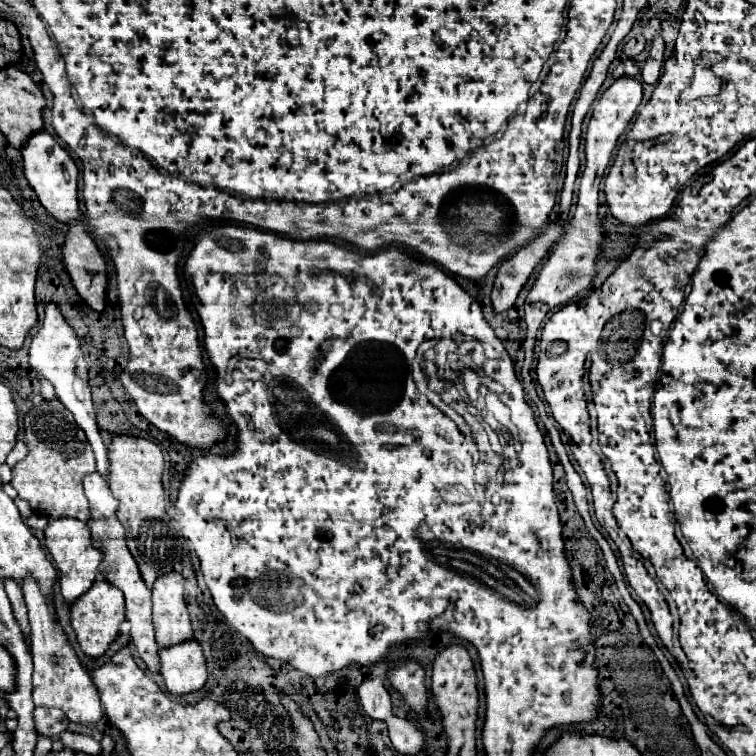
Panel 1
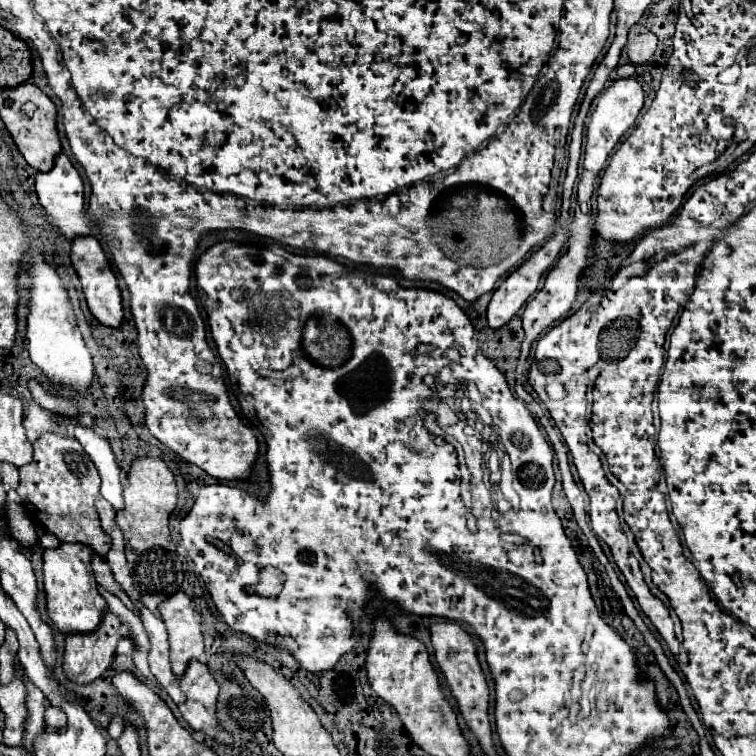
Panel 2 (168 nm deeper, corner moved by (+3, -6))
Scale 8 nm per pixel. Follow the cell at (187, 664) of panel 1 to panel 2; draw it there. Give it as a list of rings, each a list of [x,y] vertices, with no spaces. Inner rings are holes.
[[[198,660],[188,662],[184,674],[178,676],[178,682],[180,690],[186,696],[186,702],[178,704],[178,710],[182,712],[190,728],[202,730],[220,742],[230,742],[230,736],[218,728],[218,722],[214,718],[218,684],[206,664]]]

